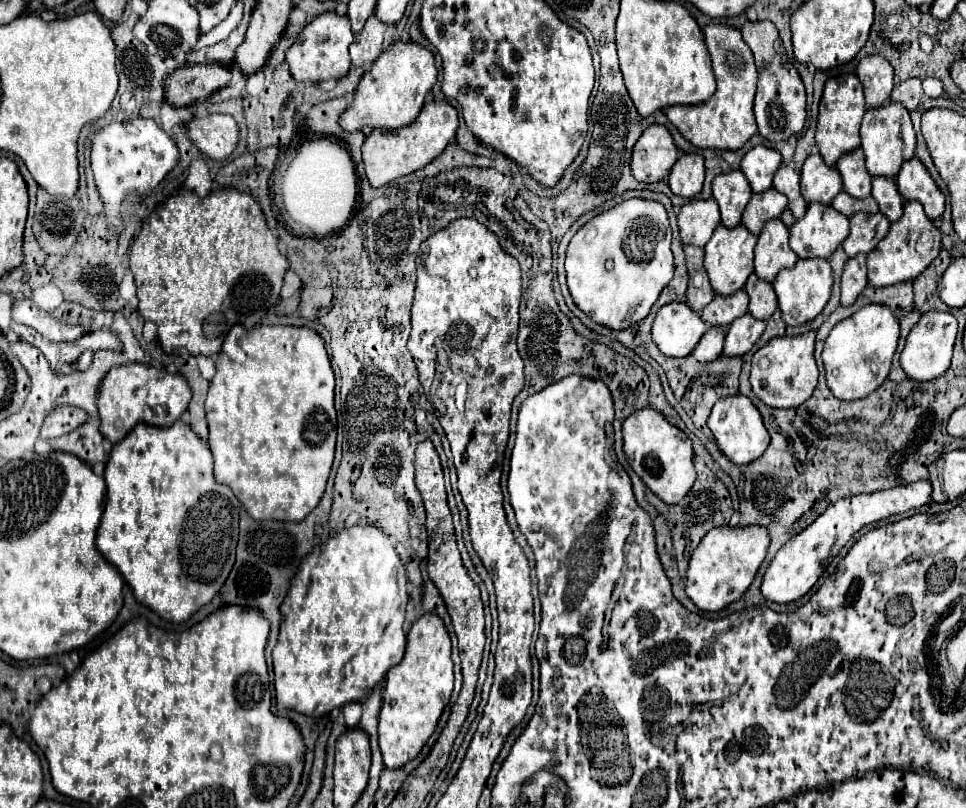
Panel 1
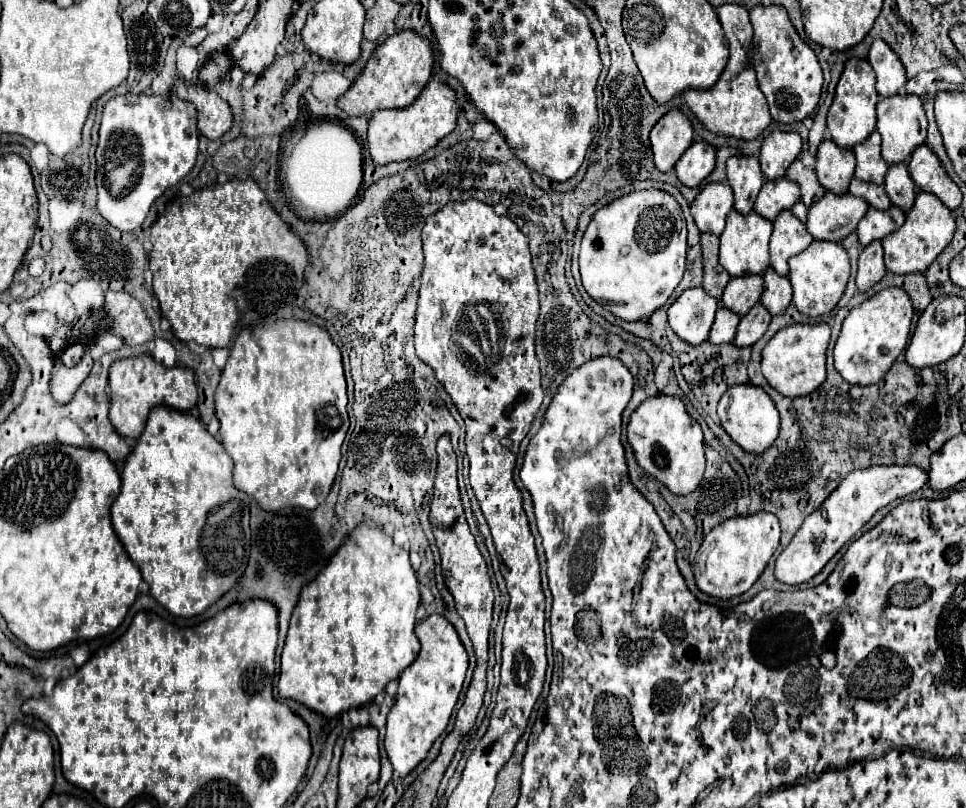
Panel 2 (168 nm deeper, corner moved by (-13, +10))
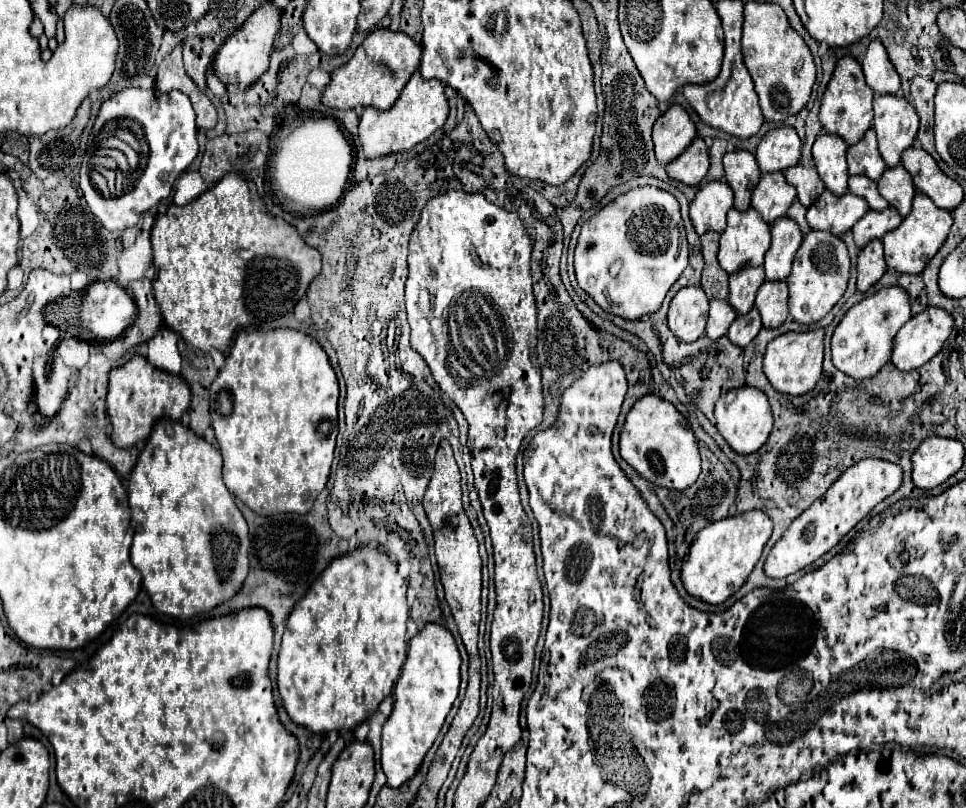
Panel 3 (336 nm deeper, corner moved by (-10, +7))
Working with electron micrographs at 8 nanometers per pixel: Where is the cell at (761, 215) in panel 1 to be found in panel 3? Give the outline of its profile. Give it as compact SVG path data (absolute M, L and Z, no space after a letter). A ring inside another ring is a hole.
M782 171L764 173L752 191L752 207L768 225L772 225L778 217L784 217L794 199L796 189L786 183Z

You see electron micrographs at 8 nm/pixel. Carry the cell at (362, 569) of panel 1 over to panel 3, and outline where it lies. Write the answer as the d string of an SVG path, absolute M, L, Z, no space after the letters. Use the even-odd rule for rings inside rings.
M358 547L352 553L340 555L338 559L334 559L334 563L330 563L330 567L326 567L326 571L322 571L322 575L314 581L314 587L310 587L310 591L296 603L296 609L290 613L290 619L286 621L286 631L282 637L282 647L280 647L280 655L278 655L278 691L284 703L284 709L288 713L288 717L296 723L306 727L312 733L326 733L326 731L354 731L360 723L364 723L382 703L382 699L392 695L392 689L402 673L402 665L406 659L406 621L408 621L408 603L406 603L406 579L402 579L398 575L396 563L392 563L388 559L388 555L384 555L382 551L378 551L376 547Z

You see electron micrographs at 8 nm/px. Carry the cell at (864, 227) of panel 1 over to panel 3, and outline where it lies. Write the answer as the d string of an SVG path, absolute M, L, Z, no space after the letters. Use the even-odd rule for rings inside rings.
M888 207L886 211L868 211L854 227L854 241L856 245L862 249L866 247L872 239L882 239L888 231L896 229L900 225L902 217L898 215L898 211L894 211L894 207Z

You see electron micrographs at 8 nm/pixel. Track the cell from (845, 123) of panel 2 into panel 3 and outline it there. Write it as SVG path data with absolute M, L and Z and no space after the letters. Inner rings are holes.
M850 55L840 57L822 97L822 105L820 105L822 127L828 133L840 135L848 145L858 143L872 125L872 99L874 99L874 91L866 85L862 65Z

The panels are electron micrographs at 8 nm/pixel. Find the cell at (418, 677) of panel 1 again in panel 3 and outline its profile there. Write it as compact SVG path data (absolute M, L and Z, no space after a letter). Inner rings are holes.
M430 623L412 637L402 675L394 689L394 709L382 729L382 769L390 787L396 789L418 773L458 695L460 663L454 637L446 627Z

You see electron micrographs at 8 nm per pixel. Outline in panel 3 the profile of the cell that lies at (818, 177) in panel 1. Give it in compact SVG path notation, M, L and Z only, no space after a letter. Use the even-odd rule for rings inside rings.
M824 133L814 143L814 161L826 189L834 195L848 193L848 167L846 167L846 141L838 135Z

